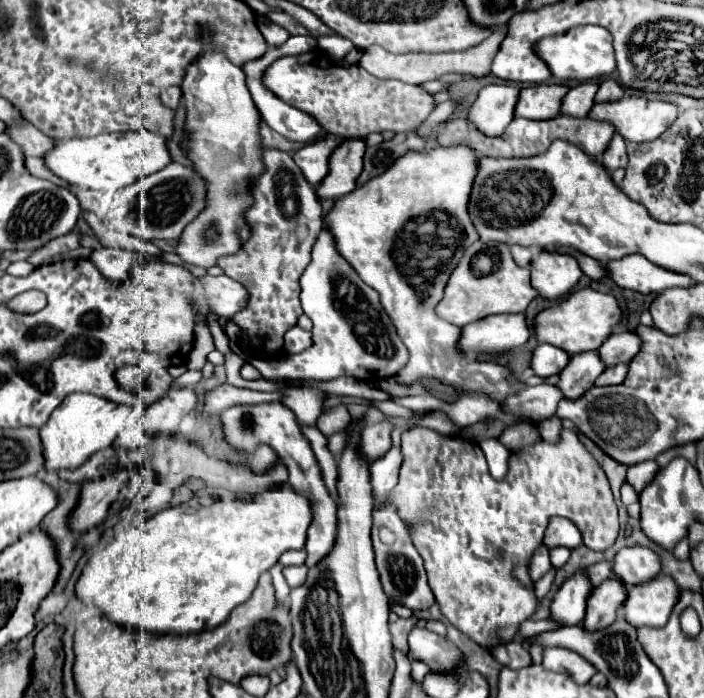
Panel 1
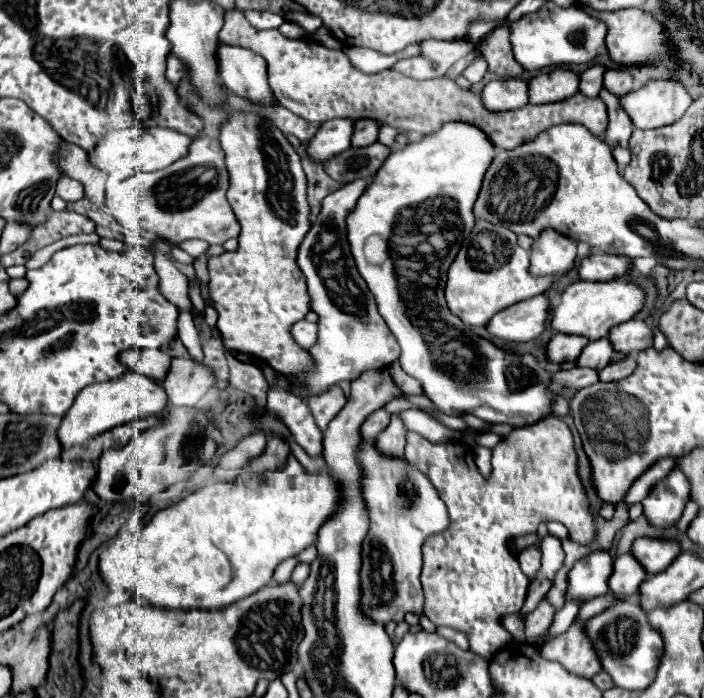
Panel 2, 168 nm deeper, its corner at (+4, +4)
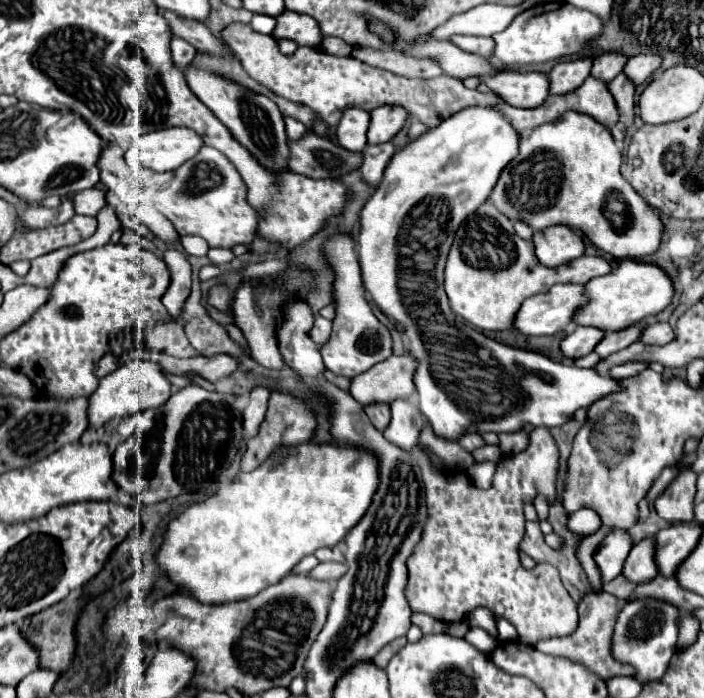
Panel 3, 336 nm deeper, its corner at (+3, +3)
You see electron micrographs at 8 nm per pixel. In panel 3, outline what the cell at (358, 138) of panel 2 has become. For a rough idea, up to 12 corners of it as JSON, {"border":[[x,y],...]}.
{"border":[[403,106],[371,112],[369,144],[389,142],[407,122]]}

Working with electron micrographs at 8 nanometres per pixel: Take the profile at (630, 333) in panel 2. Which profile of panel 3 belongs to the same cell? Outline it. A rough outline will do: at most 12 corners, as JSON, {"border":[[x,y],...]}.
{"border":[[653,322],[641,342],[669,344],[675,338],[671,324]]}

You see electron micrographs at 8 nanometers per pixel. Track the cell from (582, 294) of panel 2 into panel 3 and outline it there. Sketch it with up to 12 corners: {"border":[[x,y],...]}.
{"border":[[623,260],[593,278],[581,326],[623,330],[665,310],[667,272]]}

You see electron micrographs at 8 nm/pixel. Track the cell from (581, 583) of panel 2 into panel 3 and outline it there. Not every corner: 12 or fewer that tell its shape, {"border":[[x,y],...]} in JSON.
{"border":[[613,528],[595,552],[603,582],[621,574],[633,540]]}

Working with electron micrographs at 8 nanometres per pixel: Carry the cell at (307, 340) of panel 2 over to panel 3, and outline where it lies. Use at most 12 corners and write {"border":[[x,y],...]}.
{"border":[[315,318],[311,338],[317,346],[329,340],[331,320]]}

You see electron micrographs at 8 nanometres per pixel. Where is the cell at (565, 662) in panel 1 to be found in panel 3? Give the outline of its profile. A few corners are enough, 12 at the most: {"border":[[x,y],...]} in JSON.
{"border":[[589,592],[579,628],[537,650],[585,664],[603,680],[635,676],[611,654],[619,600]]}

